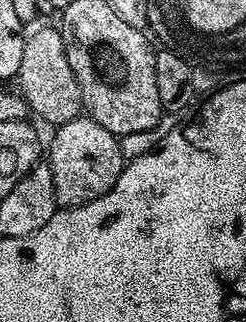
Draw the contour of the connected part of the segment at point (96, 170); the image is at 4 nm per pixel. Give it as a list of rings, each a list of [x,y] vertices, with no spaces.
[[[79,117],[61,124],[57,128],[54,140],[50,143],[50,156],[48,162],[52,169],[52,181],[54,182],[54,197],[58,201],[59,208],[79,207],[112,189],[120,177],[124,160],[118,144],[119,136],[112,134],[104,125],[100,125],[89,117]]]

